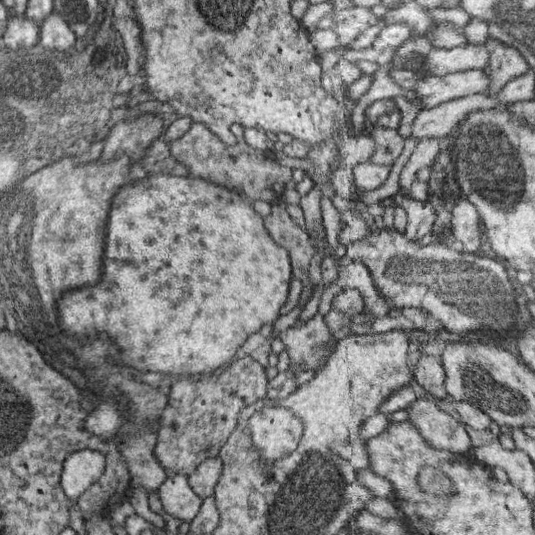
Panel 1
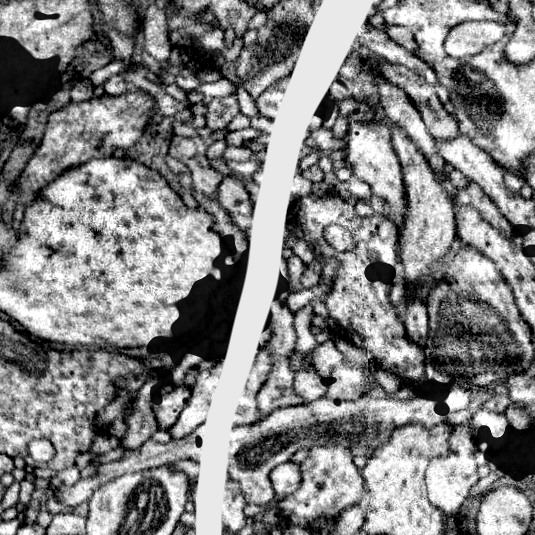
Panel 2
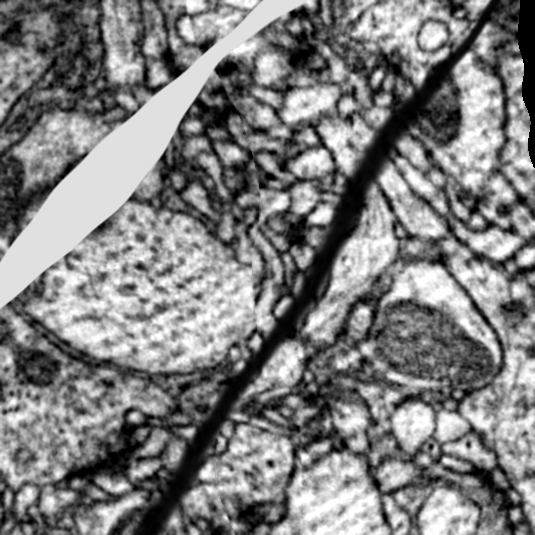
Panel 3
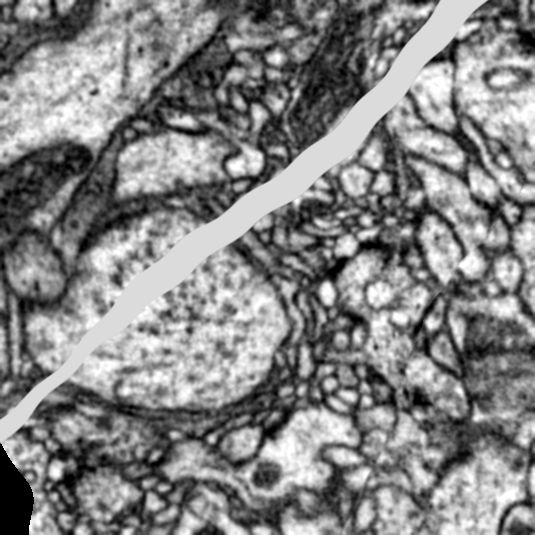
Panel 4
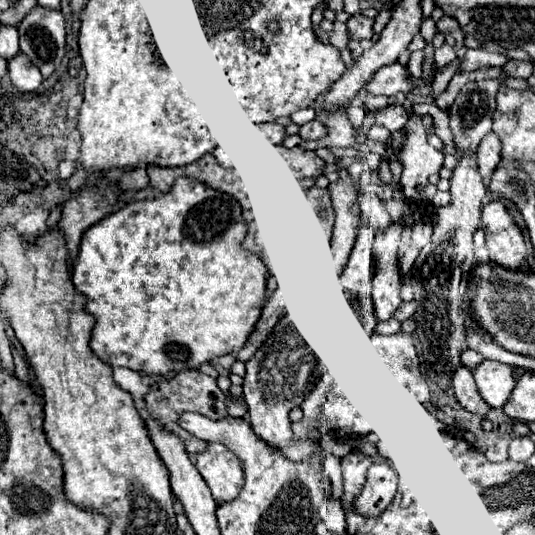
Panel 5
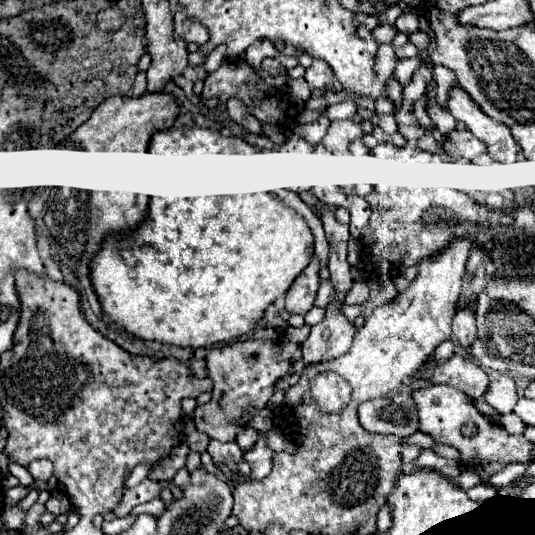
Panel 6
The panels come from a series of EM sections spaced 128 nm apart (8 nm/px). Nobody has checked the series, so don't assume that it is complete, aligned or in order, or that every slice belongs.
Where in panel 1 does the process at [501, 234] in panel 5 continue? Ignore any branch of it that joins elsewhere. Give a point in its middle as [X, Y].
[467, 229]

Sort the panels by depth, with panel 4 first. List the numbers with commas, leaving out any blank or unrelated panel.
4, 2, 3, 6, 1, 5

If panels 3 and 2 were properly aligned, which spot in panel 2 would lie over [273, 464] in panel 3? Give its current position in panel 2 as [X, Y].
[342, 483]

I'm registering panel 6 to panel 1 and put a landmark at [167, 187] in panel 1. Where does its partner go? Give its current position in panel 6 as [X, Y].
[196, 141]

